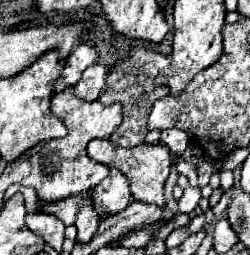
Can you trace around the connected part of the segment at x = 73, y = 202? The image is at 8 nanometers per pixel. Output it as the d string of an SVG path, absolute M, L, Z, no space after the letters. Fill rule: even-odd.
M86 190L86 192L82 192L82 194L64 198L64 200L60 200L60 202L40 202L38 212L54 214L54 216L58 216L66 226L70 226L70 224L74 224L76 214L78 214L78 210L82 208L82 204L86 204L86 206L94 206L92 190Z

